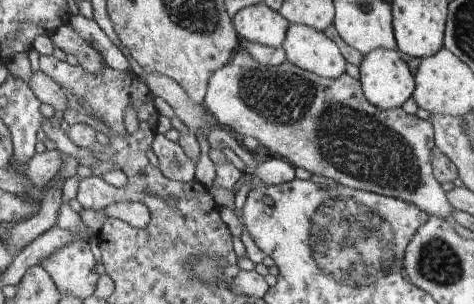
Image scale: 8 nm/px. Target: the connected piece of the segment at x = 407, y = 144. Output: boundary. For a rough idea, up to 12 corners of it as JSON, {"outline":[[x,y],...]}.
{"outline":[[238,46],[205,110],[297,168],[454,208],[432,124]]}

